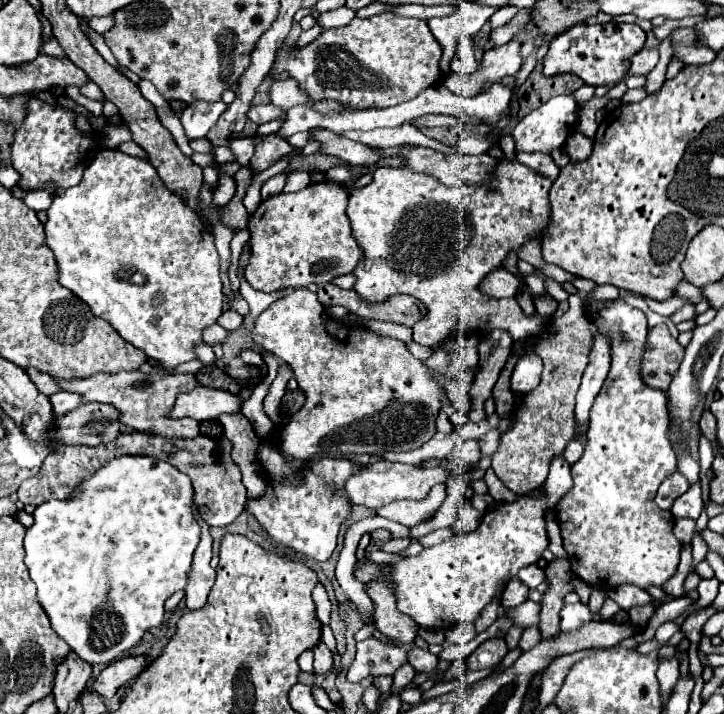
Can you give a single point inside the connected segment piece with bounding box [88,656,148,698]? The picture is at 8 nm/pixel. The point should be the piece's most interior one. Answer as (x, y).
(115, 675)

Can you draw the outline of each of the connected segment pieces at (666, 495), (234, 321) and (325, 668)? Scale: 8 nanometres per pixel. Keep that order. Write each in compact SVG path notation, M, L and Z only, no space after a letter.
M676 468L672 472L672 476L668 474L668 478L660 484L658 488L658 496L656 496L656 504L662 508L662 510L670 510L672 508L672 502L682 496L686 490L690 488L688 480L682 476L682 472Z
M226 310L226 312L218 318L218 324L220 324L222 328L226 328L226 330L236 330L236 328L242 326L242 316L240 316L238 312L234 312L234 310Z
M320 642L312 650L314 650L314 674L320 676L320 674L330 672L332 670L332 652L326 648L326 644Z

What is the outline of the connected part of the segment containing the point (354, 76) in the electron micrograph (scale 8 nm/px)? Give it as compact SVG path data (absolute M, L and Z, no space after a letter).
M380 14L372 18L354 18L348 26L326 30L312 44L308 44L298 52L294 48L290 48L286 54L280 52L274 62L276 68L274 74L288 70L290 76L294 76L294 80L298 82L300 90L306 92L316 102L336 100L352 110L390 108L416 98L422 90L426 90L428 86L436 86L442 80L442 72L438 66L440 56L442 48L438 40L432 36L426 20L396 14Z

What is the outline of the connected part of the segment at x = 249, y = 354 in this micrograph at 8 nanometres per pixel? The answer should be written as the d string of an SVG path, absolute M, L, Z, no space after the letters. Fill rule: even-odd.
M244 350L240 353L240 357L246 364L255 365L261 369L262 372L259 378L263 379L266 377L268 372L267 365L260 354L252 350Z

